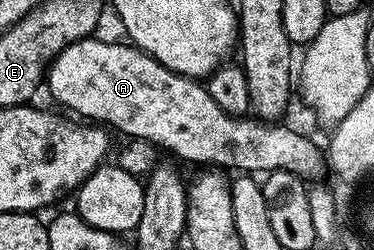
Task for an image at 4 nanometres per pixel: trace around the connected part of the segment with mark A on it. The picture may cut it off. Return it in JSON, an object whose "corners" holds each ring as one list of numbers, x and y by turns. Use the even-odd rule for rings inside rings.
{"corners":[[96,39,72,42,66,49,60,50,45,71,44,84,46,88,50,87,51,98,56,103,71,108,75,117,109,126,115,133,123,132,126,138,147,140,159,149,167,148,168,151,175,152,182,160,202,164,198,166,213,166,218,170,239,168,237,171,242,174,291,172,303,178,320,175,322,168,324,172,323,149,315,146,308,137,286,129,282,122,229,116,212,100,205,83,199,82,195,77,182,76,168,70,155,56,149,56,129,42,113,44,110,40]]}

